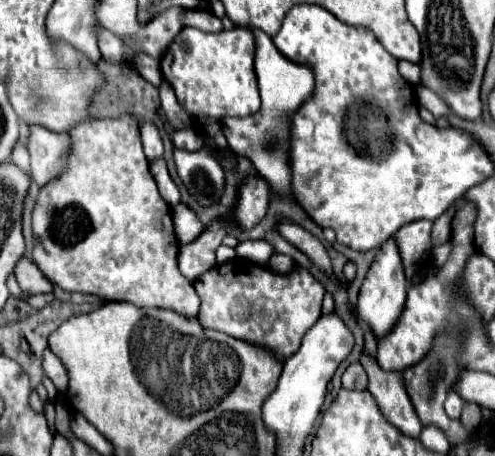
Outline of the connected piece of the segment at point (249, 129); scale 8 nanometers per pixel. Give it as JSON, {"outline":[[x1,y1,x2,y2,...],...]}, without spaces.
{"outline":[[251,29,257,41,257,53,255,53,255,73,261,85,261,101,263,107,259,113,251,115,249,119,239,117,239,119,223,119,221,129,227,137,227,143,233,151,237,151,239,155,245,155,251,159,251,163,257,167,257,171,275,187,277,193,291,197,291,169,287,165,287,151,275,149,271,147,271,143,281,143,287,141,287,125,289,125,289,117,293,115,293,111,297,111,297,107,311,95,313,87,315,87,315,79,313,79,313,71,309,67,303,67,299,63,293,63,289,59,285,59,277,47,273,45,271,37,265,35,259,29]]}

